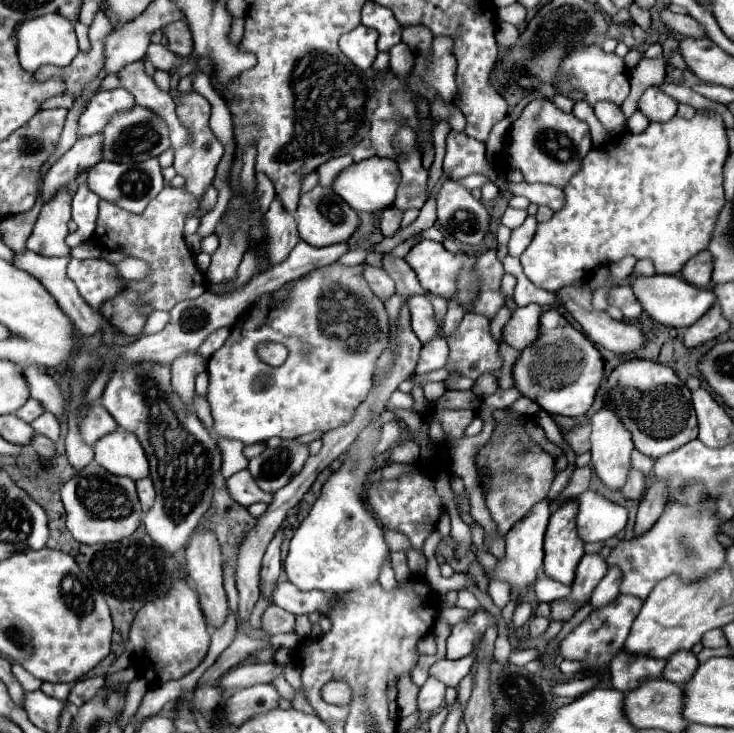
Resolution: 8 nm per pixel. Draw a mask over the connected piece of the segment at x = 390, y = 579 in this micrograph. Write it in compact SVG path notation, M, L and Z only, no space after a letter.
M388 558L388 562L384 562L384 568L382 568L378 580L380 580L380 584L382 584L386 590L394 586L396 578L394 578L394 570L392 570L392 564L390 564L390 558Z

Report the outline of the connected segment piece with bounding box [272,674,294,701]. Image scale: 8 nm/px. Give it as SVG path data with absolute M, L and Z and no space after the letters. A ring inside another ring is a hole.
M281 674L277 678L275 678L272 681L272 684L275 686L275 688L283 698L292 701L292 698L294 696L294 689L286 681L284 674Z

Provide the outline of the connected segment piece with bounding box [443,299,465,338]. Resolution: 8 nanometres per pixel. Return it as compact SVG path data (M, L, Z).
M456 299L448 301L448 309L444 318L443 336L447 338L454 332L456 326L460 323L465 311L460 307Z

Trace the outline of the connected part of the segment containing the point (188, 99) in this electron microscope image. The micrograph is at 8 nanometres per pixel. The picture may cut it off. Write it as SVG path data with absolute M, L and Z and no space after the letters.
M192 90L192 92L176 96L174 100L176 100L176 114L182 120L184 128L188 128L188 134L190 134L190 142L184 148L174 150L174 170L178 172L178 176L184 178L184 190L188 190L188 194L192 194L196 198L204 198L206 190L212 186L212 180L216 176L216 166L224 154L224 148L208 126L210 104L204 96L200 96L198 92Z

